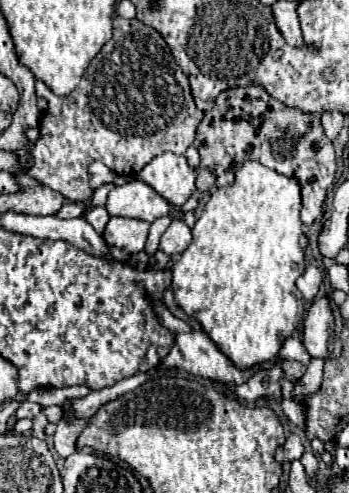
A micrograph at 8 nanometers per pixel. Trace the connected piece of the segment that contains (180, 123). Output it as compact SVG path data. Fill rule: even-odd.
M115 16L113 38L93 58L79 86L69 96L55 96L41 80L37 80L37 96L45 98L49 102L49 108L39 122L41 138L33 144L35 162L31 166L31 176L37 178L41 184L61 192L67 200L83 204L87 204L93 194L87 179L91 162L101 160L119 176L137 176L145 164L149 164L155 156L163 152L185 154L185 150L195 140L195 130L199 122L203 120L203 112L197 110L193 102L189 80L175 62L163 36L137 18L125 20Z

